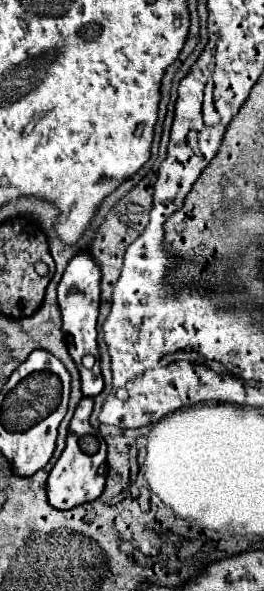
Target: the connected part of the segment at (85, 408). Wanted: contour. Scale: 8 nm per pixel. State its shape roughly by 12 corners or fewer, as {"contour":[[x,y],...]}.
{"contour":[[83,397],[67,447],[47,479],[57,509],[95,501],[107,459],[91,427],[93,399]]}

